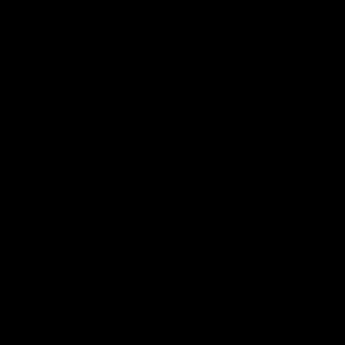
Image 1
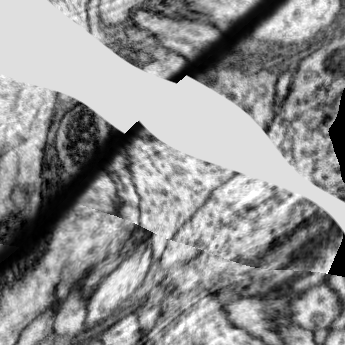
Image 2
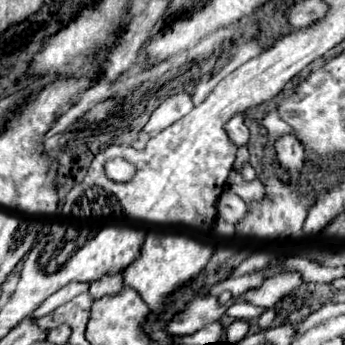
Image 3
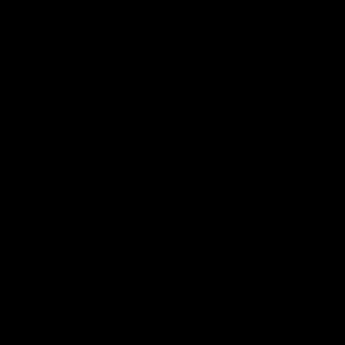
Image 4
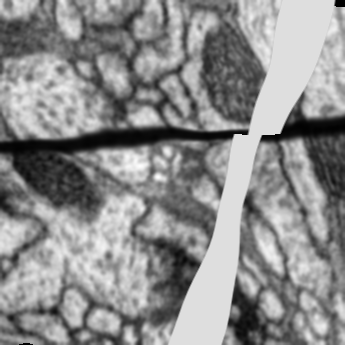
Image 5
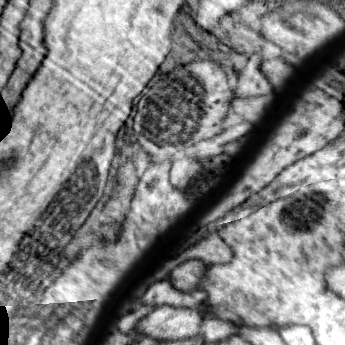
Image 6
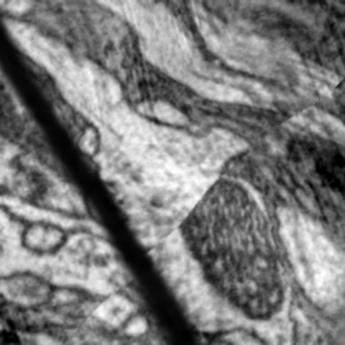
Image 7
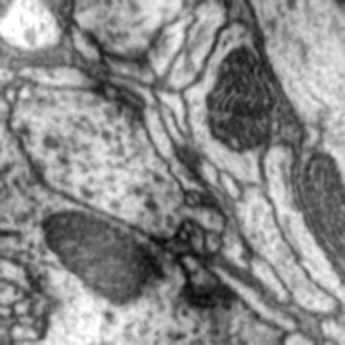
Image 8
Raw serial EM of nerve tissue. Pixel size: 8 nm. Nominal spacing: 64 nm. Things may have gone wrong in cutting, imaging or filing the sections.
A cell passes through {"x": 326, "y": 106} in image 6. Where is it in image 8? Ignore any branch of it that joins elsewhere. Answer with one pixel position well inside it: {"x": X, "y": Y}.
{"x": 94, "y": 145}

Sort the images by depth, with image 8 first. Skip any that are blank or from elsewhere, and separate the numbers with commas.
8, 5, 6, 2, 3, 7

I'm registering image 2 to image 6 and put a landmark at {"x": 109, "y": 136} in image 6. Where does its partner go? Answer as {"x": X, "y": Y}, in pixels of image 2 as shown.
{"x": 37, "y": 170}

